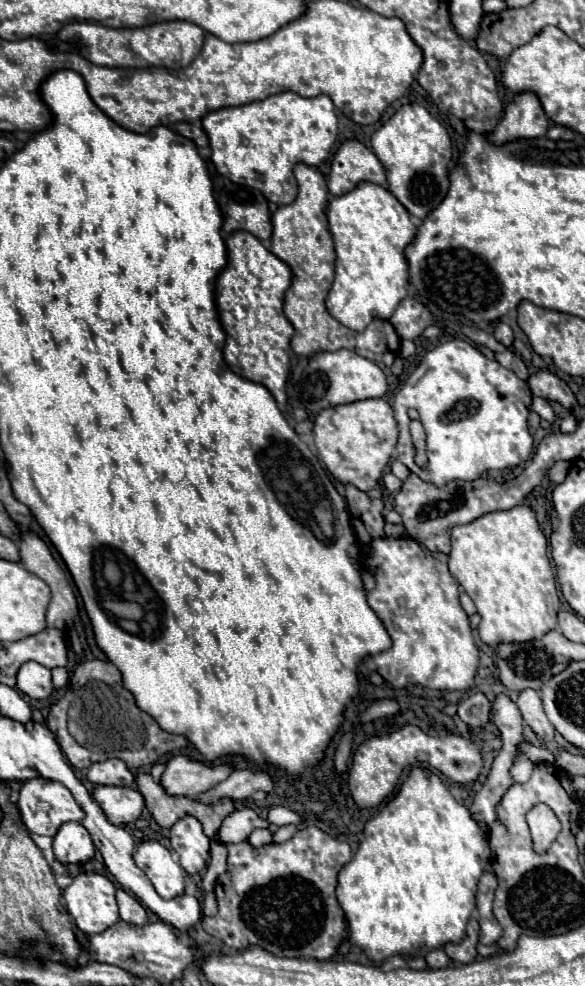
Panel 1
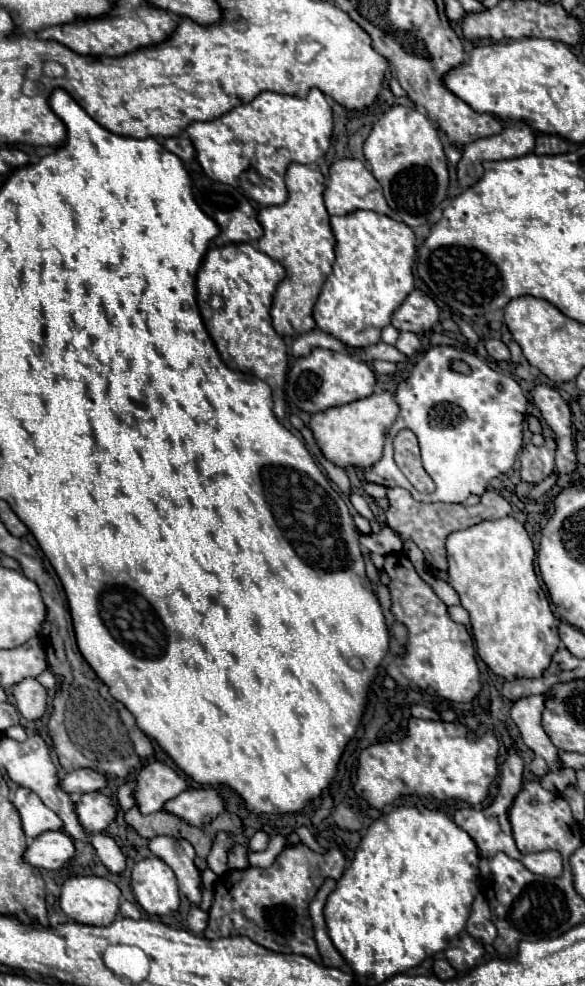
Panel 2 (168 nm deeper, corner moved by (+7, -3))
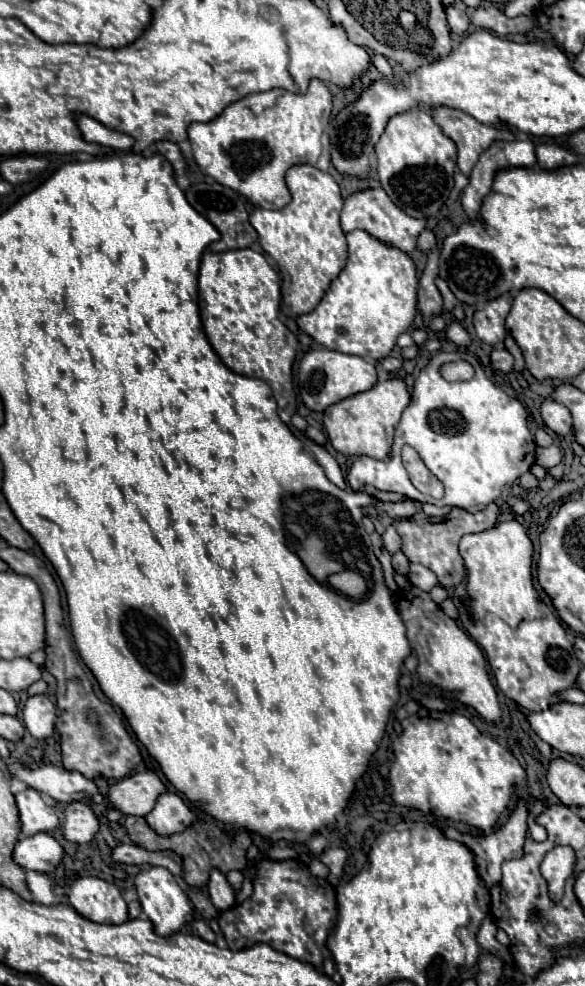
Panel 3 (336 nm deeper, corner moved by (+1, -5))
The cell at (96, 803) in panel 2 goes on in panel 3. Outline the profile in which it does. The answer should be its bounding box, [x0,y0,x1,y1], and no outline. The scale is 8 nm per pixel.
[61,801,99,843]

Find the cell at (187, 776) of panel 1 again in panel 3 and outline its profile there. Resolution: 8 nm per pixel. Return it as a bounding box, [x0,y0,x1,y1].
[107,771,165,817]

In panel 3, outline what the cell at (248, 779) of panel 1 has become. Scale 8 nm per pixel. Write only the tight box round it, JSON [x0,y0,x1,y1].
[145,793,195,837]

